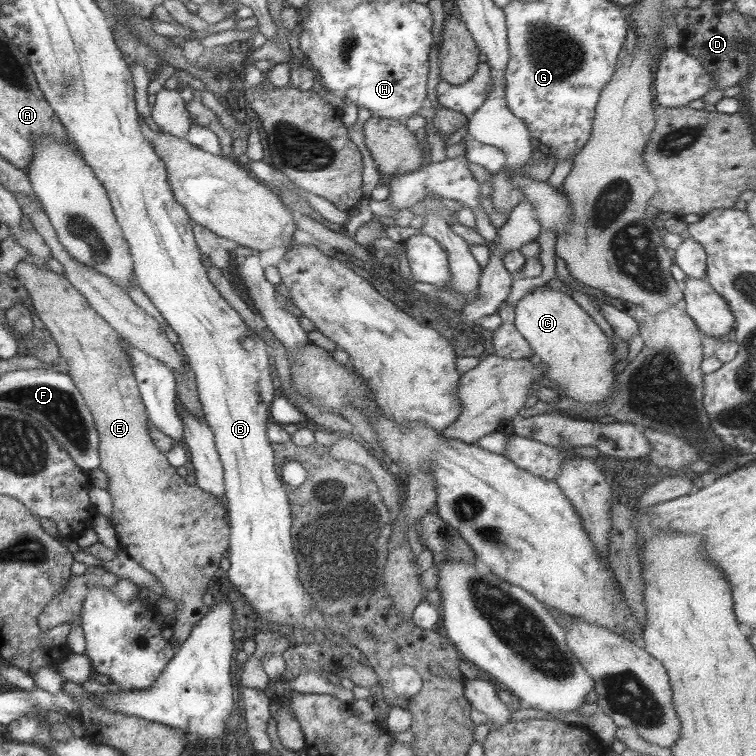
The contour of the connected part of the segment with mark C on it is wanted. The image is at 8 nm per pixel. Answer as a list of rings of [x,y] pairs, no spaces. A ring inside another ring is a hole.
[[[543,285],[523,296],[515,304],[513,311],[516,331],[529,343],[534,358],[544,364],[545,377],[550,380],[550,384],[559,388],[564,397],[580,403],[600,403],[610,397],[615,376],[612,370],[618,359],[609,352],[607,337],[601,329],[569,295]]]

